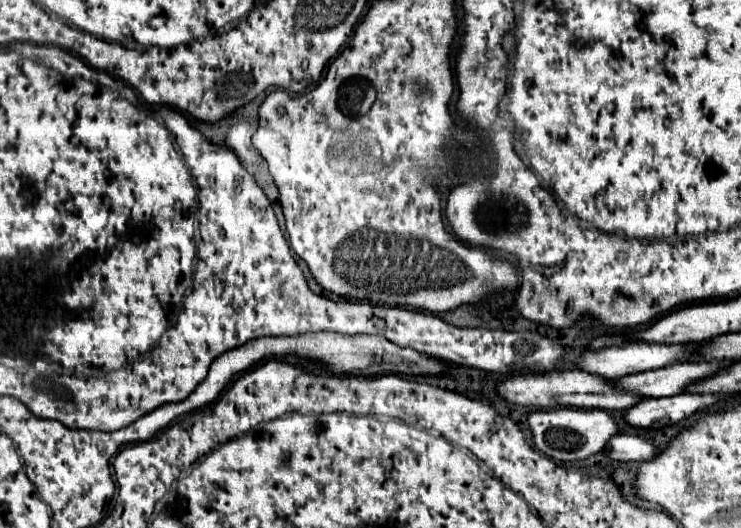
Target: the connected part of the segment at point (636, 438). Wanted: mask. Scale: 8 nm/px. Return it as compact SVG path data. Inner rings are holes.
M618 433L606 445L606 455L614 461L648 461L656 455L656 447L640 435Z

